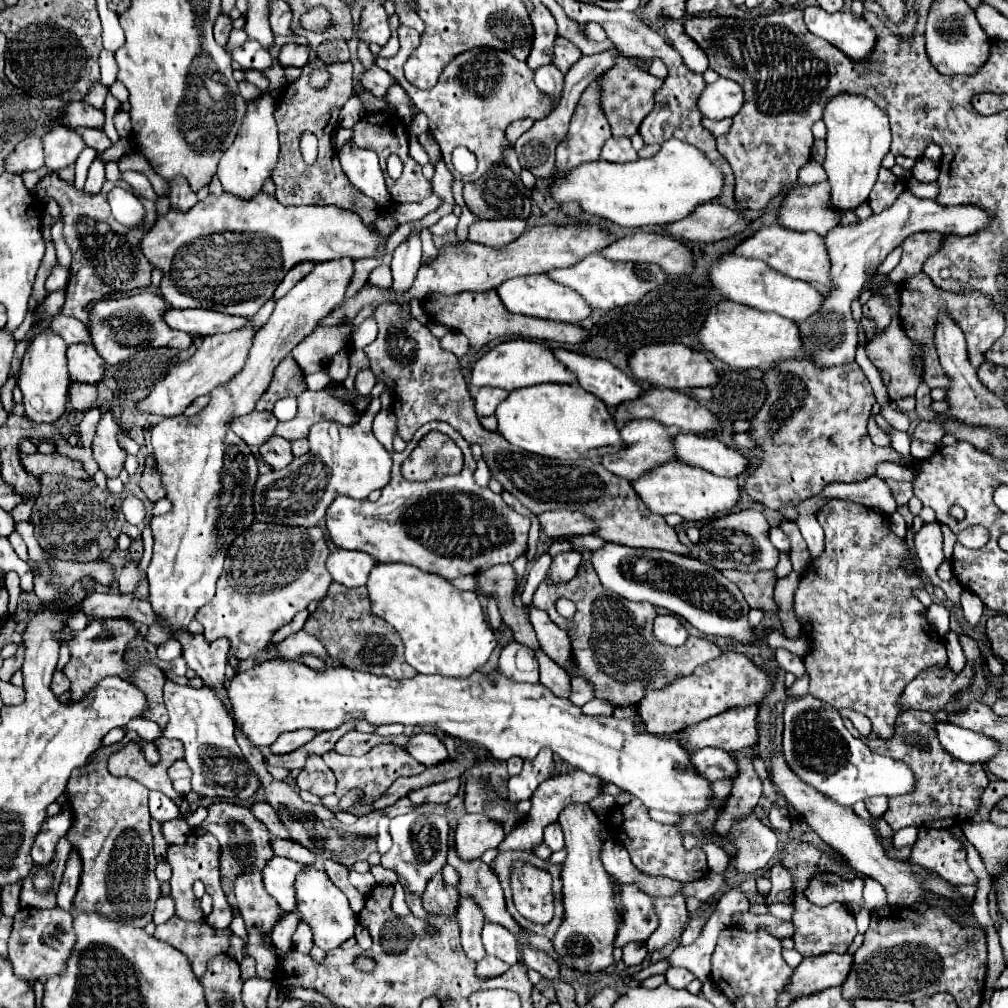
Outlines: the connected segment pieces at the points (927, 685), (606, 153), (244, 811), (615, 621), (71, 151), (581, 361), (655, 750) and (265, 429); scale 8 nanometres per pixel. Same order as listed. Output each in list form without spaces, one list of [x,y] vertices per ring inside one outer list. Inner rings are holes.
[[[960,634],[960,646],[964,650],[964,656],[966,656],[966,666],[960,670],[960,672],[954,672],[950,666],[932,666],[932,670],[922,670],[904,690],[904,696],[902,696],[902,704],[906,708],[914,708],[914,710],[926,710],[926,712],[936,712],[936,710],[942,710],[946,706],[946,702],[954,696],[954,694],[960,694],[964,690],[970,688],[972,684],[972,678],[974,678],[974,664],[976,662],[982,662],[982,654],[980,654],[980,648],[978,648],[978,642],[968,636],[968,634]]]
[[[610,138],[604,144],[600,158],[608,162],[632,162],[632,160],[638,160],[638,154],[632,148],[630,138]]]
[[[214,802],[208,806],[208,818],[204,820],[202,828],[206,828],[210,834],[216,836],[220,842],[220,874],[222,874],[222,888],[226,892],[226,898],[230,906],[236,908],[236,898],[234,898],[234,878],[242,872],[252,872],[252,870],[262,870],[266,860],[272,856],[270,848],[270,834],[260,824],[252,812],[240,804],[234,802]]]
[[[586,560],[578,566],[576,576],[566,584],[556,584],[544,580],[532,598],[532,604],[540,610],[546,610],[556,626],[566,630],[566,626],[574,628],[572,650],[576,658],[576,668],[584,674],[596,690],[596,696],[612,702],[614,706],[638,704],[642,700],[644,688],[650,684],[652,688],[666,686],[674,676],[692,674],[692,670],[700,664],[706,664],[712,658],[718,658],[722,650],[698,636],[688,636],[688,640],[678,646],[662,646],[652,636],[652,622],[656,618],[656,610],[652,604],[638,604],[620,596],[608,596],[592,570],[592,562]],[[568,598],[576,604],[576,614],[572,620],[566,620],[556,610],[556,600]]]
[[[56,126],[56,130],[50,130],[42,140],[44,140],[46,166],[52,172],[58,172],[60,168],[74,164],[78,154],[86,146],[82,134],[70,126]]]
[[[556,348],[552,352],[556,354],[558,362],[568,366],[568,372],[578,378],[576,382],[586,392],[598,396],[610,408],[616,408],[620,402],[638,398],[642,392],[636,380],[632,380],[626,372],[612,366],[608,360],[592,358],[564,348]]]
[[[266,660],[250,670],[244,670],[244,672],[238,672],[232,680],[230,680],[230,686],[228,686],[228,698],[230,698],[230,708],[232,708],[232,718],[234,718],[234,724],[238,726],[238,730],[258,748],[262,746],[270,746],[282,732],[286,730],[300,730],[300,728],[312,728],[316,732],[322,732],[322,730],[332,730],[336,726],[340,726],[342,722],[350,720],[350,718],[366,718],[370,724],[390,724],[390,722],[400,722],[400,724],[422,724],[422,726],[432,726],[432,724],[438,724],[438,728],[448,734],[448,736],[454,736],[454,738],[460,738],[460,740],[468,740],[468,742],[478,742],[482,746],[486,746],[496,758],[502,758],[502,760],[508,760],[512,756],[520,756],[520,758],[536,758],[536,754],[542,750],[542,748],[550,748],[556,756],[560,756],[562,760],[566,760],[570,766],[574,768],[580,768],[588,774],[596,774],[600,780],[604,782],[612,782],[616,784],[618,788],[622,788],[624,792],[630,792],[634,794],[636,798],[640,798],[644,802],[646,808],[656,808],[656,810],[666,810],[666,812],[678,812],[678,814],[692,814],[692,812],[702,812],[704,808],[710,806],[710,796],[712,796],[712,790],[710,790],[710,782],[700,778],[694,768],[690,766],[690,760],[688,760],[688,752],[682,750],[678,746],[678,742],[670,736],[664,736],[664,734],[650,734],[646,730],[646,724],[638,718],[624,718],[624,720],[618,720],[614,716],[606,718],[606,716],[586,716],[582,712],[580,706],[572,704],[570,700],[564,700],[564,698],[558,698],[554,696],[548,688],[544,688],[542,684],[516,684],[516,682],[510,682],[506,680],[504,676],[500,674],[480,674],[480,672],[474,672],[472,676],[468,678],[444,678],[444,676],[424,676],[424,674],[416,674],[414,678],[404,678],[404,680],[390,680],[386,676],[374,676],[374,674],[366,674],[366,672],[356,672],[356,670],[350,670],[350,668],[328,668],[326,672],[314,672],[310,670],[308,666],[300,664],[300,662],[280,662],[280,660]]]
[[[254,410],[252,414],[246,414],[246,418],[236,418],[232,420],[232,432],[240,436],[246,444],[260,446],[264,440],[274,436],[276,428],[276,416],[272,412],[258,412]]]

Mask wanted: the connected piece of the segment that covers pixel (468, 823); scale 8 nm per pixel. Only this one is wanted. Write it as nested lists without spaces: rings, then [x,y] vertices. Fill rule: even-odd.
[[[482,814],[462,816],[454,834],[456,852],[466,862],[478,860],[486,850],[496,848],[504,840],[502,826],[496,820]]]

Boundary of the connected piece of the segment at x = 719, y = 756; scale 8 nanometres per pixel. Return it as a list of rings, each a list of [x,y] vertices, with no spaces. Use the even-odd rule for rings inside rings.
[[[704,748],[704,750],[696,750],[696,754],[690,752],[690,758],[692,758],[692,764],[696,766],[696,770],[700,770],[700,774],[704,774],[704,778],[708,778],[708,780],[736,778],[736,774],[738,774],[736,764],[724,750]]]

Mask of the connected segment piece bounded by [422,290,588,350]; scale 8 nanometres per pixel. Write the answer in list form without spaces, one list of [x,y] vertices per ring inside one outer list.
[[[488,290],[488,292],[460,292],[454,296],[440,296],[440,294],[432,294],[432,298],[424,300],[424,310],[426,314],[438,322],[448,326],[454,332],[464,334],[470,340],[472,348],[482,348],[484,344],[492,342],[494,338],[500,336],[522,336],[522,338],[538,338],[538,340],[556,340],[556,342],[584,342],[588,338],[588,332],[582,330],[576,324],[564,324],[564,322],[554,322],[554,320],[540,320],[540,318],[528,318],[522,314],[512,314],[508,312],[496,290]]]

